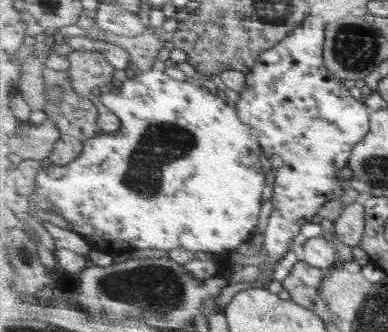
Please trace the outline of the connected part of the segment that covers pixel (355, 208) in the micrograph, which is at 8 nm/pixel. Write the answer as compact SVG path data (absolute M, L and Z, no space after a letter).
M355 202L347 206L345 211L335 219L337 237L348 247L358 247L362 244L367 232L365 204Z

